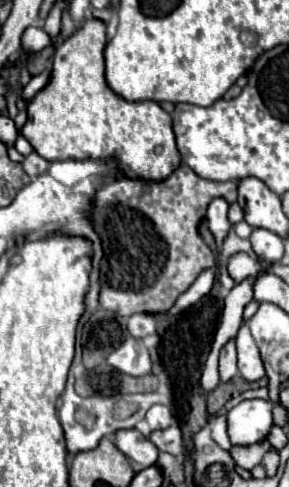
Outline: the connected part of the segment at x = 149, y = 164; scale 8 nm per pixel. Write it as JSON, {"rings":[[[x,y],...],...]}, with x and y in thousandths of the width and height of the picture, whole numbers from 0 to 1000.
{"rings":[[[298,39],[277,64],[208,88],[180,121],[180,162],[97,211],[97,248],[69,273],[159,331],[394,326],[429,363],[561,376],[630,335],[595,244],[540,207],[450,211],[367,175],[360,92],[367,47],[346,39]]]}

